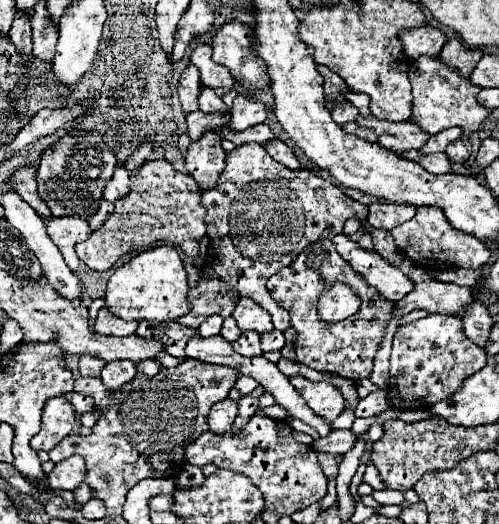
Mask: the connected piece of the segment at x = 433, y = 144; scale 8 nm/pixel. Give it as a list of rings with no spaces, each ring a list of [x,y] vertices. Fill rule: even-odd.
[[[451,127],[451,129],[447,129],[447,131],[441,131],[441,133],[437,133],[435,137],[431,137],[431,139],[421,147],[421,151],[423,151],[425,155],[437,153],[437,151],[445,151],[445,147],[447,147],[451,141],[459,139],[461,135],[463,135],[463,129],[461,129],[461,127]]]

